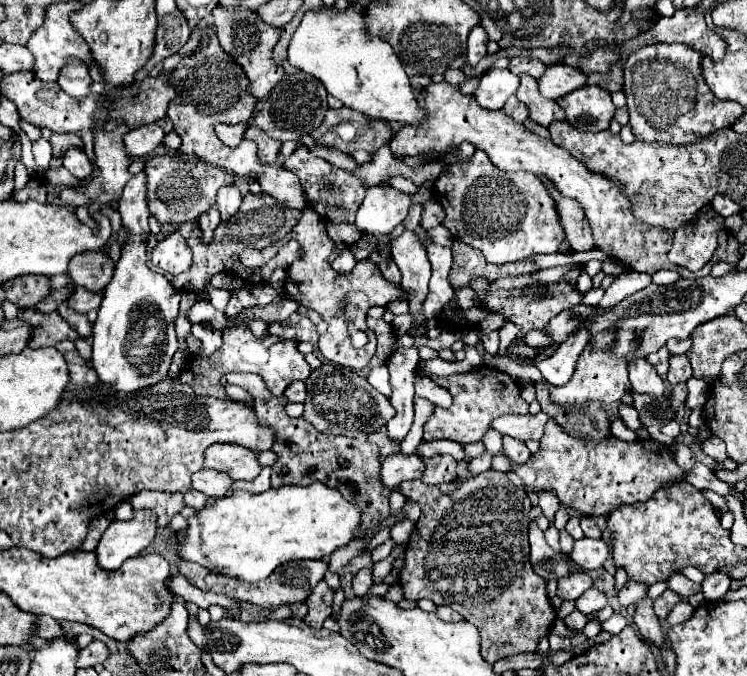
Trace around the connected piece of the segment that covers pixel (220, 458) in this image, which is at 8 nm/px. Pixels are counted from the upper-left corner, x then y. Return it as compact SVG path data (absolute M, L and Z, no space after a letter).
M211 444L205 450L205 468L213 468L229 474L233 480L253 480L261 464L255 458L255 452L235 444Z

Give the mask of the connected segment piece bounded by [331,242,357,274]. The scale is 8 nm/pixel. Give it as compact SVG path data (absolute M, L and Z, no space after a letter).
M335 244L335 248L339 248L341 252L339 252L339 256L337 256L337 260L331 264L333 266L333 270L335 272L341 272L341 274L349 274L353 268L355 268L355 264L357 264L357 260L353 258L353 254L347 250L347 246L345 244Z

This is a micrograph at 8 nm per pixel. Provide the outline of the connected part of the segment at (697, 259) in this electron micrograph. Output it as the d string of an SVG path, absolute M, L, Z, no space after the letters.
M709 204L703 206L697 214L695 220L695 232L693 236L685 236L685 226L689 224L683 222L675 234L673 234L673 248L669 252L669 260L677 266L683 266L687 270L701 270L717 250L717 236L723 226L723 216L719 216Z

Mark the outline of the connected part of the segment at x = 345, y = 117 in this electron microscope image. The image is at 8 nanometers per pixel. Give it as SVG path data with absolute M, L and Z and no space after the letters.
M349 108L329 110L317 132L317 138L321 138L323 144L335 146L347 154L357 148L365 148L375 154L393 138L389 122L367 118L359 112L351 112Z

